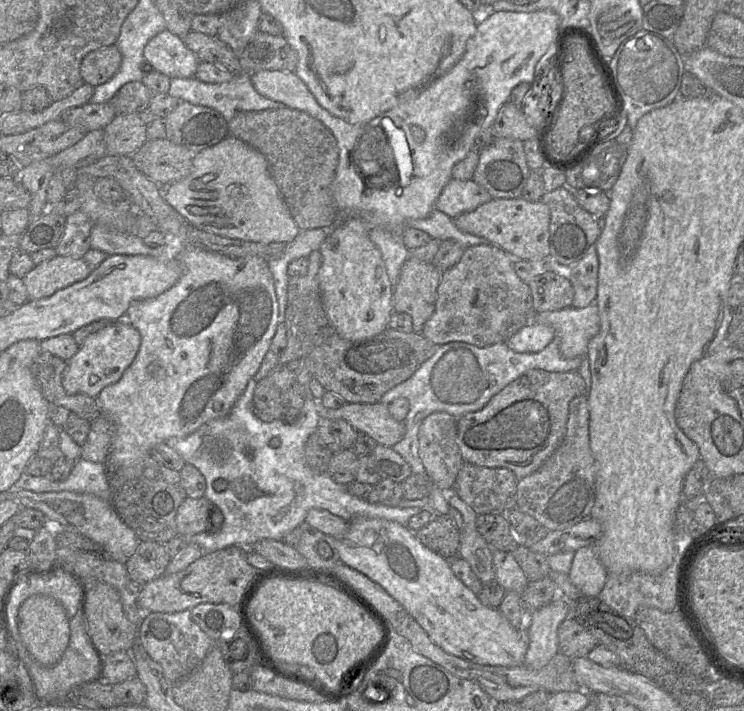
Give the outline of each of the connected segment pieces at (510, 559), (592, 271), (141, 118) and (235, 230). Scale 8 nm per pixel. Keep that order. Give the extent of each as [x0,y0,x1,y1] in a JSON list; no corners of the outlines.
[[493,550,529,594],[569,246,599,308],[104,114,147,156],[162,136,301,244]]

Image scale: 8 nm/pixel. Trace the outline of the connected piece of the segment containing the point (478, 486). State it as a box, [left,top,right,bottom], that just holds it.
[452,462,518,515]

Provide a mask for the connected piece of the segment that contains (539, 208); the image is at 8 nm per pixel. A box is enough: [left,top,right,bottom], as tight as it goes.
[454,199,551,264]

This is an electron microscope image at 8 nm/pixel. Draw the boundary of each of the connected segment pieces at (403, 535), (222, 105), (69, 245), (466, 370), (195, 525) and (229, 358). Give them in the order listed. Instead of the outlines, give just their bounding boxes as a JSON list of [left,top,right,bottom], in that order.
[[337,518,529,666],[167,73,287,122],[55,210,94,258],[380,337,582,474],[176,497,212,536],[95,247,279,467]]

